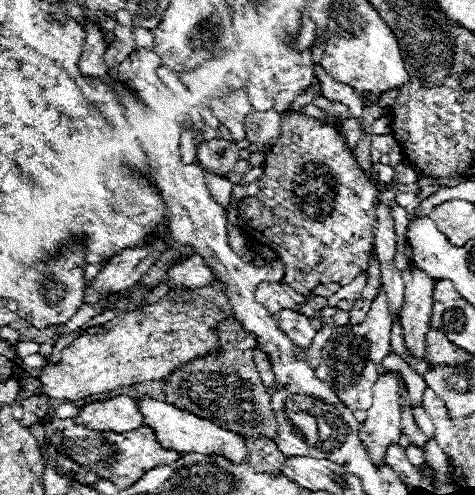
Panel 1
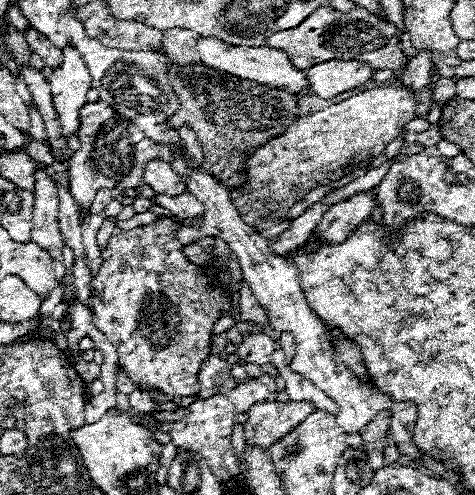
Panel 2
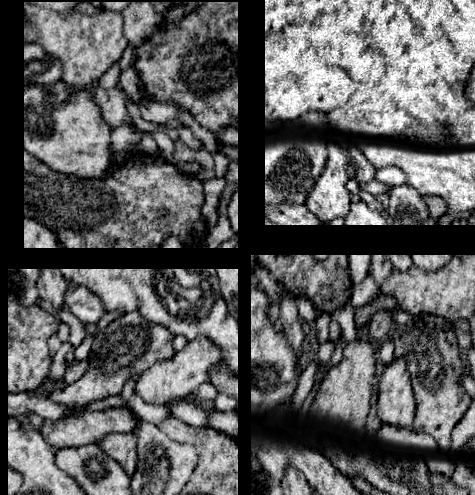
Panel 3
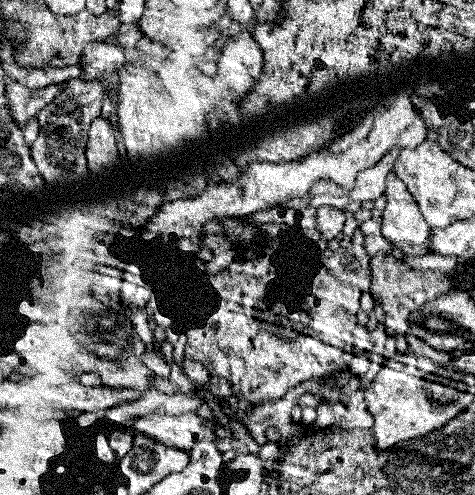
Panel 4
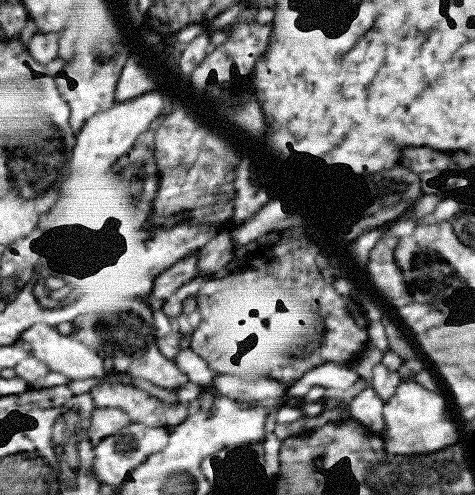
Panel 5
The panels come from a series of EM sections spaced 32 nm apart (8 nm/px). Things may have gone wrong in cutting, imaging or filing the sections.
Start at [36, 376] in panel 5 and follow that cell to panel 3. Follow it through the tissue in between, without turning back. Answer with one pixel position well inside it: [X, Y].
[204, 393]

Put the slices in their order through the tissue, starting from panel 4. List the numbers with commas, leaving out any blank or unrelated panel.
4, 2, 1, 3, 5

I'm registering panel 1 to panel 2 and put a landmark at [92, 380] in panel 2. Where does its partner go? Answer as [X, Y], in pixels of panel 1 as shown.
[384, 135]

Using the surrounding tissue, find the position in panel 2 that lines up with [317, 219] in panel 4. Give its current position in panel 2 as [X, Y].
[256, 339]

